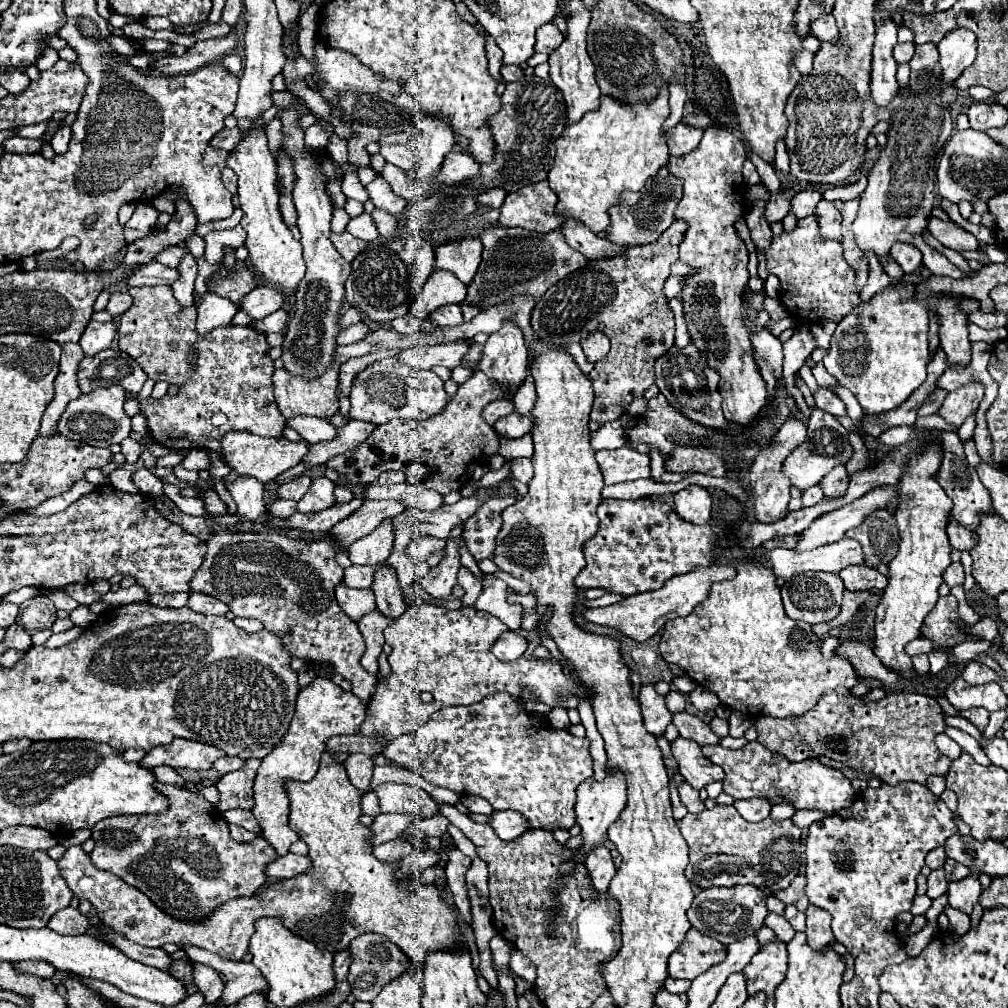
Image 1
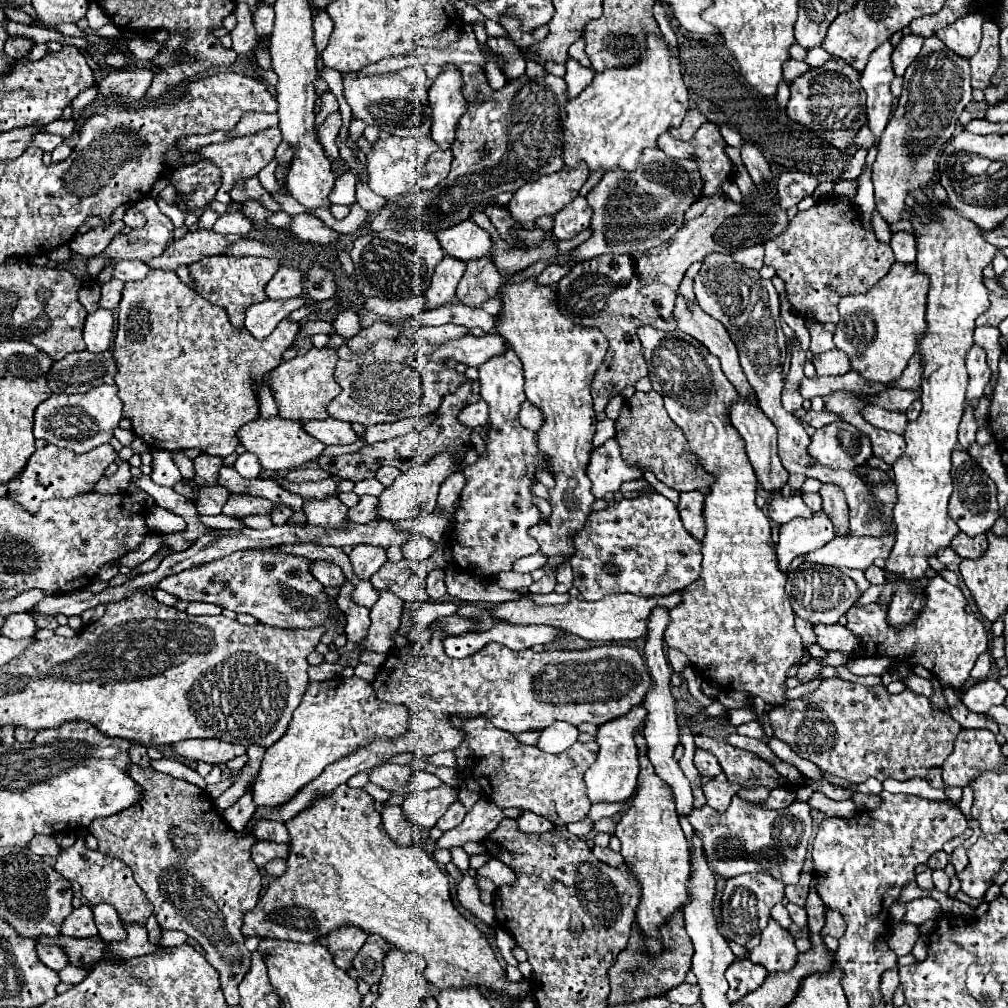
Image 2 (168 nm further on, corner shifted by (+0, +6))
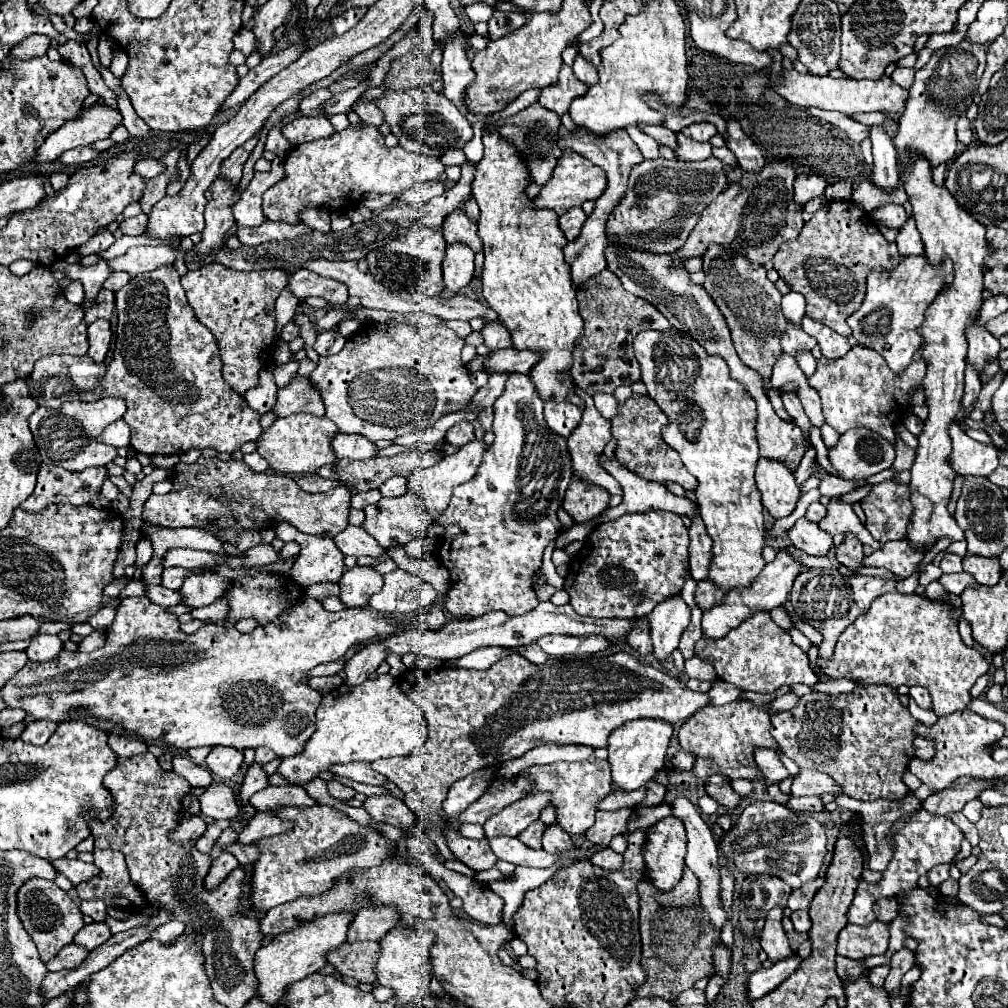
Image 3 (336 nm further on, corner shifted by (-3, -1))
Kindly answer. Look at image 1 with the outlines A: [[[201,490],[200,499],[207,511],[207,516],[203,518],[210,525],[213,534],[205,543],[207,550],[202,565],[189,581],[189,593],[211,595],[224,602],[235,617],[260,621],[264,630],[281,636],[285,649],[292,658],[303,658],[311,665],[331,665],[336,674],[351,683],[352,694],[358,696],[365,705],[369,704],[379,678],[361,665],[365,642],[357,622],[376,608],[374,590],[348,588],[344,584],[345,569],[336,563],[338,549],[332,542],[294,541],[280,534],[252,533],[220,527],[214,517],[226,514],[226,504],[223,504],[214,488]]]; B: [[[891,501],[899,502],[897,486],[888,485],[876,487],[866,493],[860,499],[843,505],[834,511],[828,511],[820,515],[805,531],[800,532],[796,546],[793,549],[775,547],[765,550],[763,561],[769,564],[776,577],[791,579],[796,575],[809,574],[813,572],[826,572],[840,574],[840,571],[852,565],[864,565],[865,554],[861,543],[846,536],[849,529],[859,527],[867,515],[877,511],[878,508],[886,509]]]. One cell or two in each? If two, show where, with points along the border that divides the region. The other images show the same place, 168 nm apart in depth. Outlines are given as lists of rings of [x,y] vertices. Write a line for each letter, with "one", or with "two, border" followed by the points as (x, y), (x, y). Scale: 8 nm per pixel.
A: two, border (342, 582), (333, 589), (335, 601), (341, 610), (356, 622)
B: two, border (845, 536), (808, 550), (797, 551), (793, 548)

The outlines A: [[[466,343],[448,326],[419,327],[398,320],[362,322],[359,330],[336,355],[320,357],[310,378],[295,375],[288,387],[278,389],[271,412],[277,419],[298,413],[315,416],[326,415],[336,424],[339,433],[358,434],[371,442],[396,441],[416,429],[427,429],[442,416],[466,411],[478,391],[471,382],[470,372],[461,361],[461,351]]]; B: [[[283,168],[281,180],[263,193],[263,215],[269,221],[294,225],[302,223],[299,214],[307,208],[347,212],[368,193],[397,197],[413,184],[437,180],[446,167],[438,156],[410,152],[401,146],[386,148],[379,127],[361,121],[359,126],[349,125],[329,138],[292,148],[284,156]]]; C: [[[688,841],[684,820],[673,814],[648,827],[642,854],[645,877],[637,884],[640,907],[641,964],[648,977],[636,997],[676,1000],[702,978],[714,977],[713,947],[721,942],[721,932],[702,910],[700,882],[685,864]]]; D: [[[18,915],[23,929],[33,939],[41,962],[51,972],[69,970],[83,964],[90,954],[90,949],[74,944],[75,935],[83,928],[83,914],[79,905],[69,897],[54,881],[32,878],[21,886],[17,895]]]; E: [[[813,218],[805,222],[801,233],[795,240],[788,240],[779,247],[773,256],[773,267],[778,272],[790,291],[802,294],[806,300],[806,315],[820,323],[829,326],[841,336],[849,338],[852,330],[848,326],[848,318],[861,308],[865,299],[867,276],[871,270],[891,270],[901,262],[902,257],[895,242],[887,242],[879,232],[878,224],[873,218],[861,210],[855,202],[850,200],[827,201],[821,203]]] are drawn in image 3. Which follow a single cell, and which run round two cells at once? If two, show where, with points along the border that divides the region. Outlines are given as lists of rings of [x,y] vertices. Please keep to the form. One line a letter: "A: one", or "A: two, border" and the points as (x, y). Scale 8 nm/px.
A: two, border (310, 378), (309, 380), (322, 399), (326, 414)
B: one
C: two, border (685, 866), (680, 878), (667, 890), (654, 885), (645, 875)
D: two, border (73, 943), (71, 942), (66, 945), (47, 965)
E: one

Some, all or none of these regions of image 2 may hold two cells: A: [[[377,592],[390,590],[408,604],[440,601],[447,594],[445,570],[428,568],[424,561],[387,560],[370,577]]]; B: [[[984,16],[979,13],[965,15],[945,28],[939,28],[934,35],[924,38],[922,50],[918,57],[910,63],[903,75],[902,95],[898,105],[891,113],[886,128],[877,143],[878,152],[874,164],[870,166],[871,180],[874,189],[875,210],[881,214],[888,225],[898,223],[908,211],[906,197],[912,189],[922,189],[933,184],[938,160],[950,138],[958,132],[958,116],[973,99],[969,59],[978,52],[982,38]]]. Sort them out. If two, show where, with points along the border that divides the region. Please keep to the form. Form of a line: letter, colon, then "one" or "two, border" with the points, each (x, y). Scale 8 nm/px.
A: two, border (430, 569), (426, 576), (426, 592), (429, 599)
B: two, border (935, 33), (935, 36), (950, 51), (968, 59)

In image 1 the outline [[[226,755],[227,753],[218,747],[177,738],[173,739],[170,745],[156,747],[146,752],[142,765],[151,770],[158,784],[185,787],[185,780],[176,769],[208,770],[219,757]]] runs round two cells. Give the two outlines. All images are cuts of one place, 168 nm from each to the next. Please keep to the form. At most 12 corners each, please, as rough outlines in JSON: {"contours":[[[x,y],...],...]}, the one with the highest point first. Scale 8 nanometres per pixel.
{"contours":[[[173,739],[146,752],[142,765],[210,769],[226,752]],[[167,765],[153,767],[158,784],[185,787],[183,777]]]}

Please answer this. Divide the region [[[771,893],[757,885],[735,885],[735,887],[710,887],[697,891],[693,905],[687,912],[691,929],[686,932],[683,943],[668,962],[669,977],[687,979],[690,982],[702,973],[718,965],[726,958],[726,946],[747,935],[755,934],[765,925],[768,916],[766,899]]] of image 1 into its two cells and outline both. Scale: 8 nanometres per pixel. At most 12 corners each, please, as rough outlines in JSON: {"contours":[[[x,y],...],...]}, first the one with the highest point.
{"contours":[[[757,885],[697,891],[691,928],[731,945],[765,925]],[[696,928],[668,962],[690,982],[726,958],[726,946]]]}

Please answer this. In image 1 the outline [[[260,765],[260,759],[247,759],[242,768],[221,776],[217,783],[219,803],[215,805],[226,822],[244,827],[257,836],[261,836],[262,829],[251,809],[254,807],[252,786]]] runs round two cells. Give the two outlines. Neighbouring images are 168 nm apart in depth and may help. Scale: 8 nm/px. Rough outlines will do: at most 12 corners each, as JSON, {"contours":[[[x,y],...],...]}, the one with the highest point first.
{"contours":[[[260,759],[217,783],[217,812],[254,807],[252,786]],[[251,810],[225,811],[222,817],[229,824],[244,827],[261,836]]]}

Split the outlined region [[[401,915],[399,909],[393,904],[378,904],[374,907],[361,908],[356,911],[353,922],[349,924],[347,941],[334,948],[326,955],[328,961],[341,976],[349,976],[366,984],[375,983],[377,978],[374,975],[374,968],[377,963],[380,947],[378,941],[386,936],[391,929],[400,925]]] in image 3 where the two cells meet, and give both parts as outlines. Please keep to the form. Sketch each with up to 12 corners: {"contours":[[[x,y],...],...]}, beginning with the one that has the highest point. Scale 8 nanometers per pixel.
{"contours":[[[378,904],[356,911],[347,942],[379,941],[400,925],[399,909]],[[346,941],[326,960],[341,976],[377,981],[378,941]]]}

